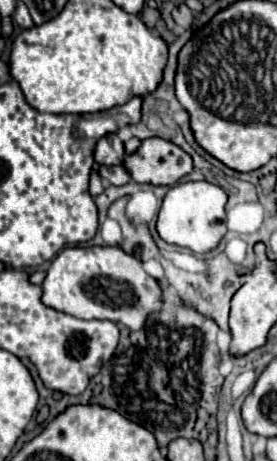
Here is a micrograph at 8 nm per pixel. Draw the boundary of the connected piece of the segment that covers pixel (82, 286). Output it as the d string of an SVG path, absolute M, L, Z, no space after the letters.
M74 246L64 248L50 264L46 280L42 284L42 302L50 308L56 308L60 312L66 312L76 318L84 320L110 320L120 322L130 330L138 330L144 326L146 318L152 312L162 310L162 288L158 280L148 276L148 272L142 268L140 258L126 254L122 248L110 248L110 246Z

